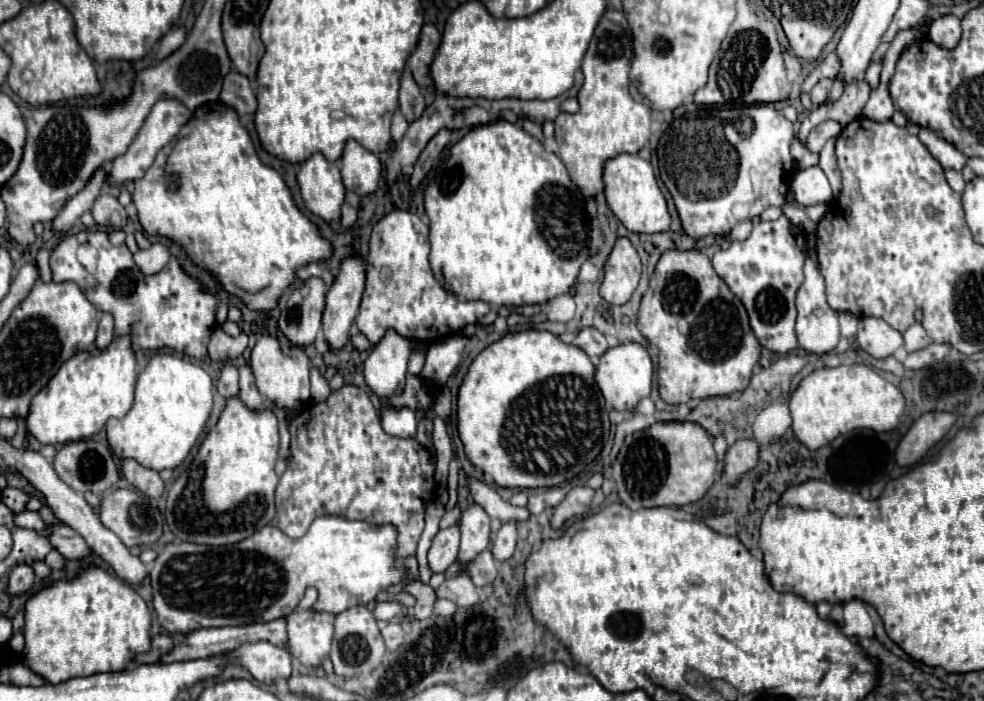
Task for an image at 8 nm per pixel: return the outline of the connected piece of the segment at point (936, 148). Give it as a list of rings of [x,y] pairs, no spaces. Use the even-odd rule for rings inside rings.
[[[921,129],[919,131],[919,139],[921,143],[929,149],[929,153],[941,163],[943,169],[955,169],[955,171],[961,171],[967,163],[967,157],[955,147],[951,145],[949,141],[937,137],[931,129]]]

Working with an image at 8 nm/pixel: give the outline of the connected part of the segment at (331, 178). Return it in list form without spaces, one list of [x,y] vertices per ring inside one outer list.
[[[313,153],[299,165],[297,183],[303,203],[313,215],[325,221],[339,219],[339,209],[345,201],[345,187],[341,185],[337,163],[329,163],[321,153]]]

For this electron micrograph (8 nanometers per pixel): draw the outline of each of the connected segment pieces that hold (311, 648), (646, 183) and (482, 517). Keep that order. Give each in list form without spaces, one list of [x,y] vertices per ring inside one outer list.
[[[307,589],[301,605],[287,617],[289,641],[293,641],[293,657],[307,667],[319,667],[329,655],[333,637],[333,615],[313,611],[317,599],[315,589]]]
[[[621,153],[617,157],[611,157],[603,165],[603,183],[605,183],[605,199],[609,209],[629,231],[661,233],[669,229],[671,219],[667,213],[667,203],[657,187],[655,173],[649,161],[631,153]]]
[[[473,503],[471,507],[467,507],[461,513],[461,521],[459,521],[461,549],[459,549],[459,555],[457,555],[461,561],[467,563],[473,557],[477,557],[477,553],[481,553],[489,547],[489,541],[491,541],[489,523],[491,523],[489,515],[477,503]]]

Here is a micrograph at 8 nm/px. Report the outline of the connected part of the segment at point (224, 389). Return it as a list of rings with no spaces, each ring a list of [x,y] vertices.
[[[225,363],[223,365],[223,371],[221,371],[221,377],[217,381],[217,391],[229,399],[233,395],[239,393],[239,373],[237,373],[237,367],[231,365],[231,363]]]

